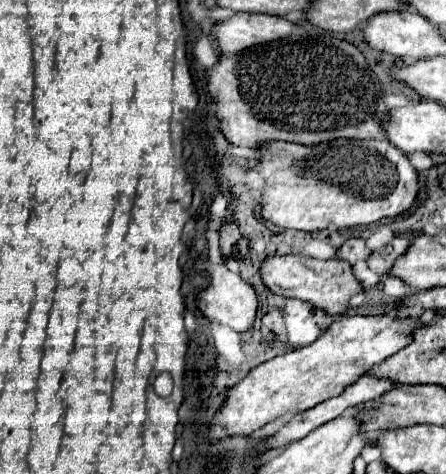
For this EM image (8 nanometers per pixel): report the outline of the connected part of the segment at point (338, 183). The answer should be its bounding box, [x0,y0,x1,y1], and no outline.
[253,138,423,232]

